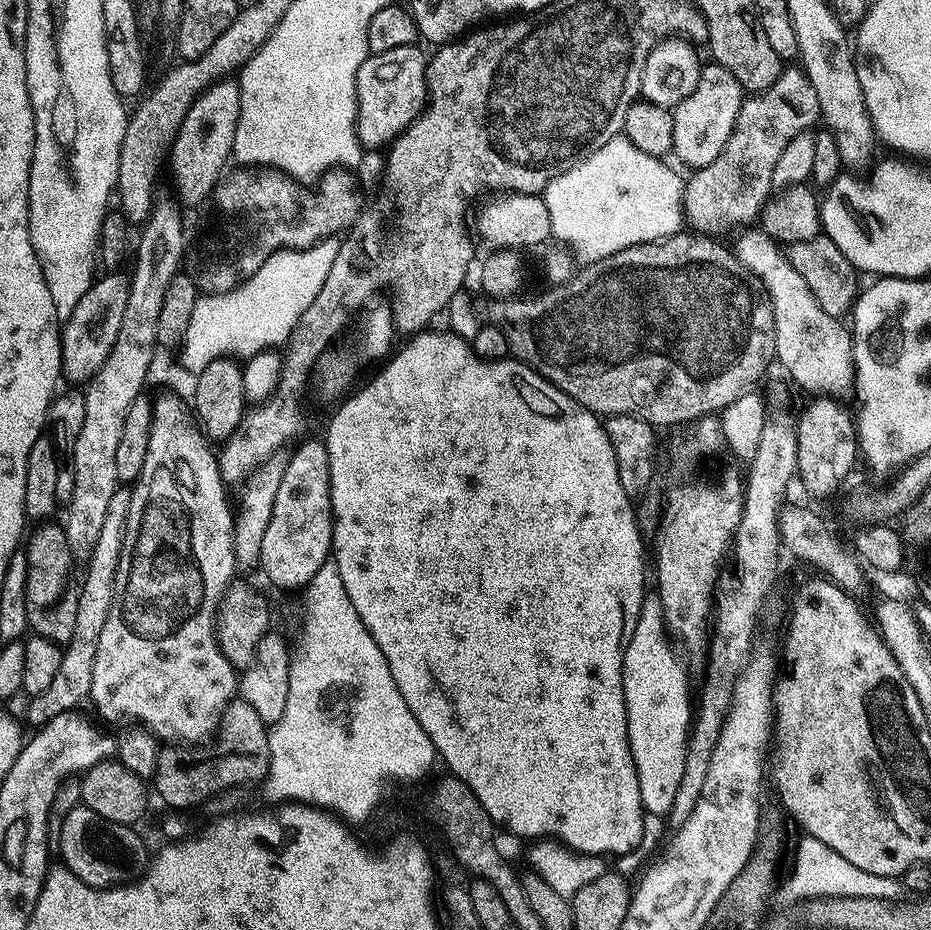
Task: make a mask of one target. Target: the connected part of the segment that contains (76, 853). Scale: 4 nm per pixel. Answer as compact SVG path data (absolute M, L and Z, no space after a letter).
M78 807L70 810L62 824L62 842L59 859L63 867L82 878L91 888L103 890L135 882L145 875L150 864L150 852L135 827L126 824L112 824L103 820L94 810Z

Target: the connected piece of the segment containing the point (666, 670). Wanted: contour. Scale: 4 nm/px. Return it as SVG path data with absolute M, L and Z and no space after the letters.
M645 599L634 634L624 648L624 697L628 719L628 741L638 770L638 790L645 813L663 817L674 806L674 793L682 782L682 766L686 766L688 734L694 719L694 692L688 689L688 672L676 657L670 641L664 637L664 609L655 599Z

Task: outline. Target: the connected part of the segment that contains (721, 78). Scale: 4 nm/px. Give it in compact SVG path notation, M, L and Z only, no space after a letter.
M715 62L705 63L700 69L698 86L672 112L674 118L674 146L672 152L674 156L677 156L682 163L689 164L689 169L692 170L705 168L707 164L714 162L714 158L718 158L718 154L722 154L722 150L734 130L740 107L744 105L745 99L746 93L743 86L738 82L738 78L734 78L734 74L730 74L730 70L726 70L721 64Z

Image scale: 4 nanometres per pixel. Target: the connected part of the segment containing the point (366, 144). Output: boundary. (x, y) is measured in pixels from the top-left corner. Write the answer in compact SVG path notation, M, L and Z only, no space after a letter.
M416 44L398 46L394 50L373 52L358 66L356 75L356 130L360 134L360 143L365 149L387 145L395 139L409 124L420 115L428 91L426 79L426 56L419 52Z

